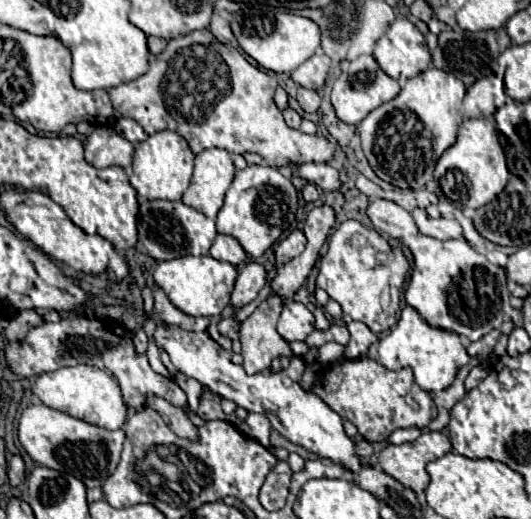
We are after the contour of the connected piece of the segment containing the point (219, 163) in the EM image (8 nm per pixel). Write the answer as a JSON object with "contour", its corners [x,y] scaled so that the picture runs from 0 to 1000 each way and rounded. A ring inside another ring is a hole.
{"contour":[[[382,289],[367,301],[367,331],[352,370],[345,374],[345,393],[382,408],[401,424],[420,397],[420,382],[439,351],[439,339],[443,320],[427,289]]]}

